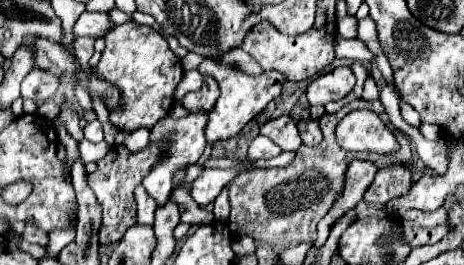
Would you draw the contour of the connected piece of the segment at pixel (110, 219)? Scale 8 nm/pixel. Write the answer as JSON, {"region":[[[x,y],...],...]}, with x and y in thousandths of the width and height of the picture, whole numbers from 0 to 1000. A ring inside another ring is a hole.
{"region":[[[323,543],[310,566],[280,581],[267,551],[241,551],[237,574],[207,611],[207,642],[190,657],[190,694],[207,732],[207,755],[220,777],[220,853],[211,875],[216,921],[246,921],[263,906],[272,860],[293,845],[293,762],[284,740],[284,717],[302,694],[302,679],[315,664],[315,649],[336,619],[345,589],[345,558],[362,558],[362,543]]]}

